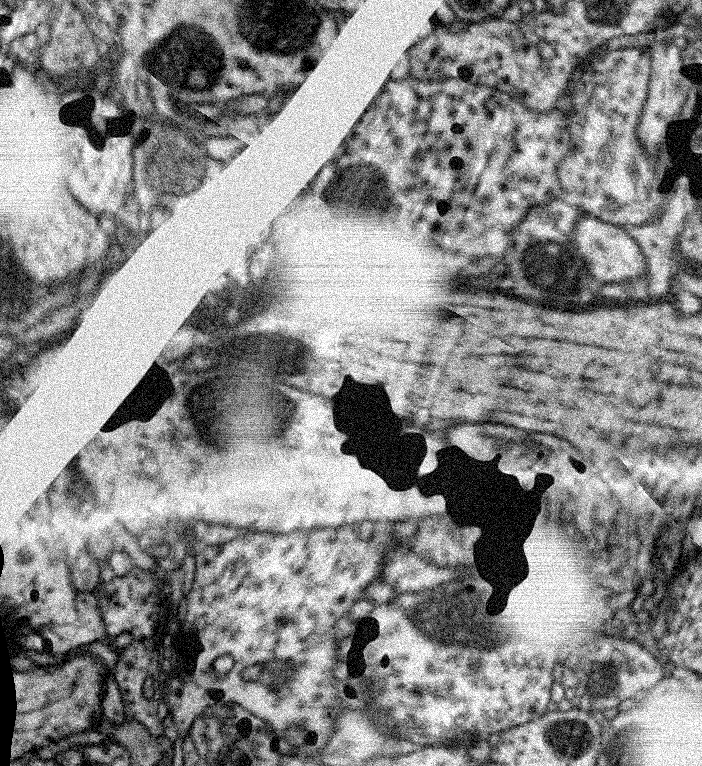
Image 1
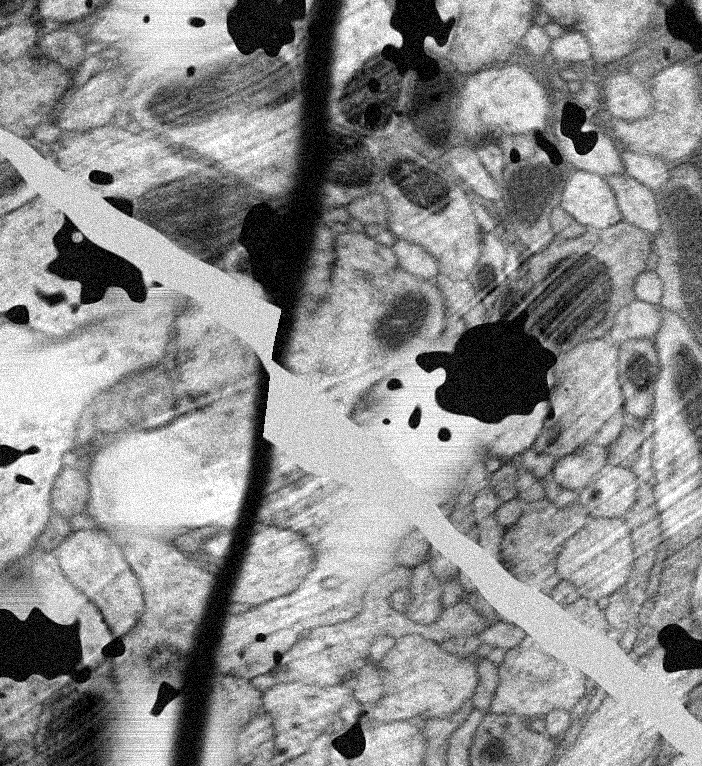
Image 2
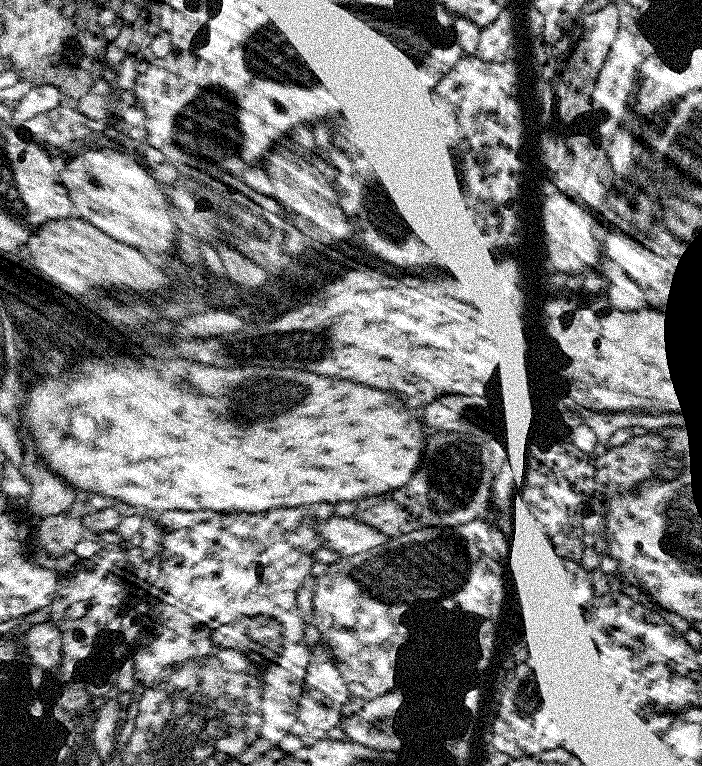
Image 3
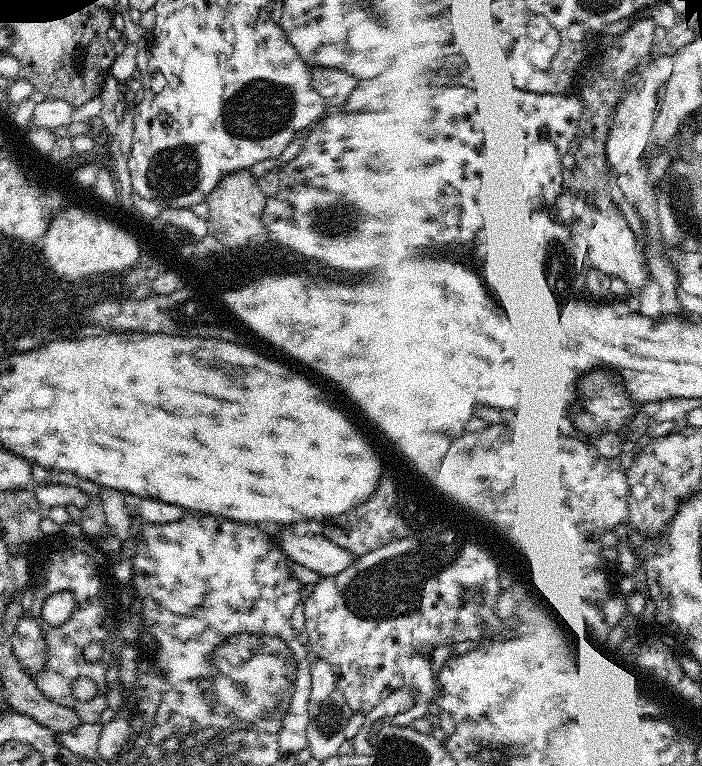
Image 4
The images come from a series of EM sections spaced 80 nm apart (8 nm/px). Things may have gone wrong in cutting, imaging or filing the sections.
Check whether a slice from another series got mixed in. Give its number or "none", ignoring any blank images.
2

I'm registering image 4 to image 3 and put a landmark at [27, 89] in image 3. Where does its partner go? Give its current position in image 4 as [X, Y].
[34, 105]

